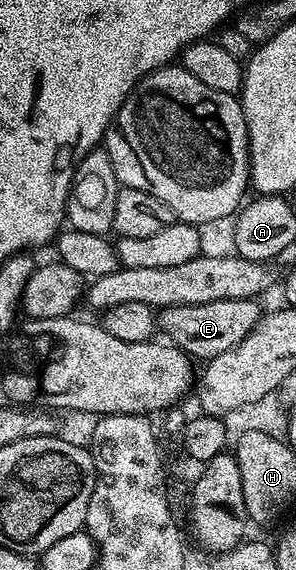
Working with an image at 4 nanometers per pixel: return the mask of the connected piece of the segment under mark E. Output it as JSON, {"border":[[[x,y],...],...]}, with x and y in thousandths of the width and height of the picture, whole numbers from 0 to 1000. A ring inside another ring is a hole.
{"border":[[[851,521],[740,525],[726,532],[669,535],[574,535],[537,549],[537,570],[574,600],[635,619],[642,628],[703,630],[780,616],[861,575],[889,554],[885,530]]]}

